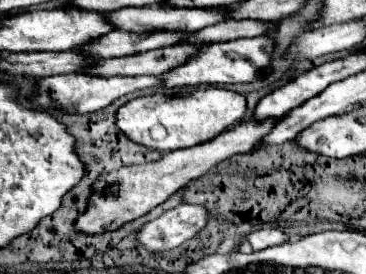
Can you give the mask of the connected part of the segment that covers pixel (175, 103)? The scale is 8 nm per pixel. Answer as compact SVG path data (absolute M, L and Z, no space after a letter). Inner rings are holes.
M203 87L185 95L149 95L139 97L117 111L117 129L137 145L145 145L157 151L175 151L195 147L223 133L235 125L245 115L245 95L221 89L221 87Z

